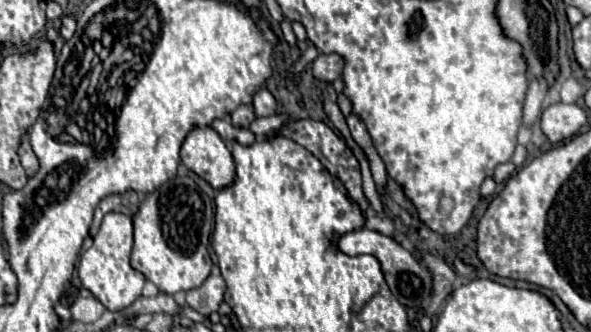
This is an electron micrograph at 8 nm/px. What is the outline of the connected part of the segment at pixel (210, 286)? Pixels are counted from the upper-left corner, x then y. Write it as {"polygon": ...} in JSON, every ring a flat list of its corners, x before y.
{"polygon":[[210,276,200,288,186,292,186,302,202,316,210,316,212,312,218,310,222,302,222,292,224,292,222,284,224,282,220,276]]}

